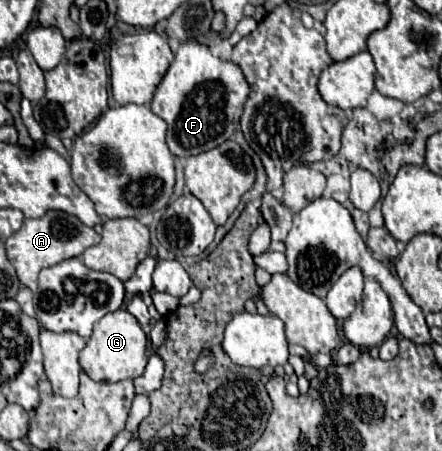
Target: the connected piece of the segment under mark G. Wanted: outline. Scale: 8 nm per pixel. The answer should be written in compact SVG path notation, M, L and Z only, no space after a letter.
M126 308L110 312L98 320L86 348L80 352L80 366L94 382L120 382L126 378L134 380L144 372L146 362L146 334Z

